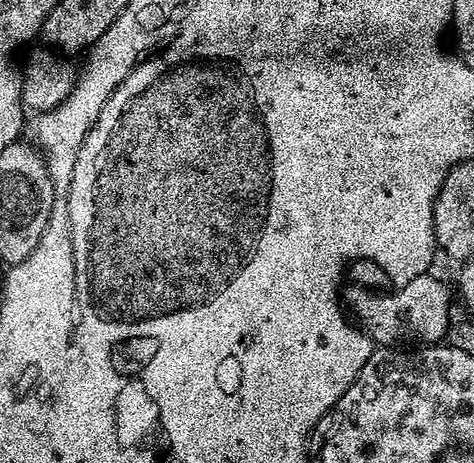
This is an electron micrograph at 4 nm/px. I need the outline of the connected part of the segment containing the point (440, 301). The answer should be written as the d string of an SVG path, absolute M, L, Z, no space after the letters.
M427 273L403 283L395 290L397 291L394 294L390 292L379 293L376 290L350 284L343 289L342 300L345 307L354 316L355 314L360 316L360 319L358 319L359 325L368 334L373 343L377 345L388 348L399 345L401 339L412 340L418 337L423 338L420 340L426 344L436 344L443 341L452 322L452 316L450 316L450 292L445 284L434 277L434 274Z

